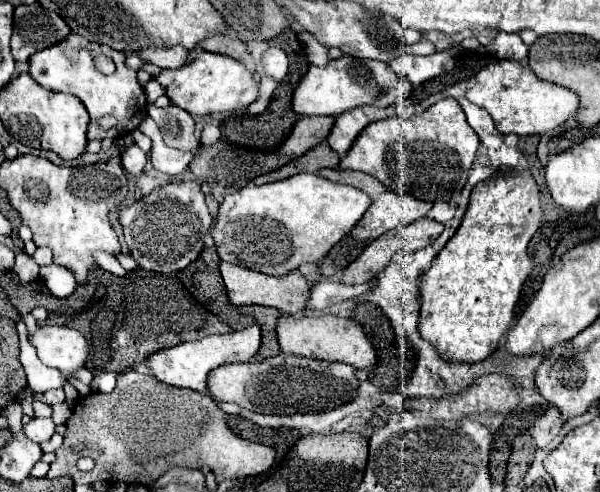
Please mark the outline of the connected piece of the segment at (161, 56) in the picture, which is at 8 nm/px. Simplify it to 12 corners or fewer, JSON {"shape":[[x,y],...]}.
{"shape":[[183,46],[145,48],[139,56],[161,68],[181,68],[191,62]]}

